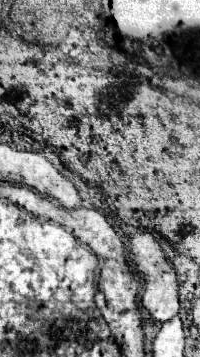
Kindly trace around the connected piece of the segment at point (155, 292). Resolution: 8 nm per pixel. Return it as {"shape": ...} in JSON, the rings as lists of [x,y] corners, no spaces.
{"shape":[[[137,232],[131,236],[131,262],[137,266],[137,270],[143,274],[145,280],[145,292],[143,292],[143,308],[159,320],[171,320],[179,314],[179,284],[177,284],[177,272],[173,270],[171,262],[163,254],[159,242],[149,232]]]}

